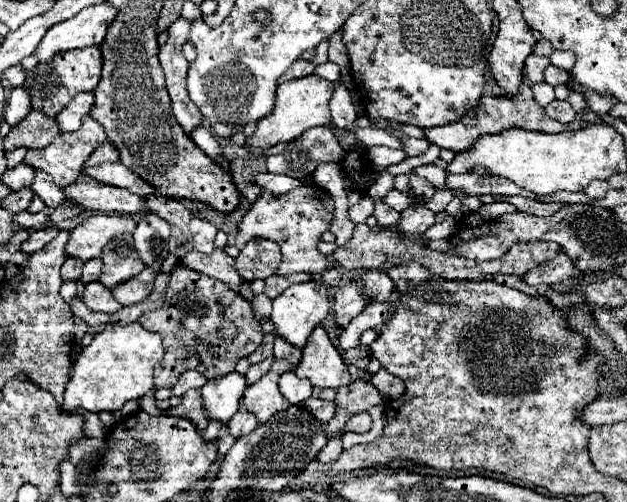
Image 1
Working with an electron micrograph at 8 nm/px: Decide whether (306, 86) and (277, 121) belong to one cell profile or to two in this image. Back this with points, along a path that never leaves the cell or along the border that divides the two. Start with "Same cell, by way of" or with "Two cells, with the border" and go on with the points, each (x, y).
Same cell, by way of (295, 99)

